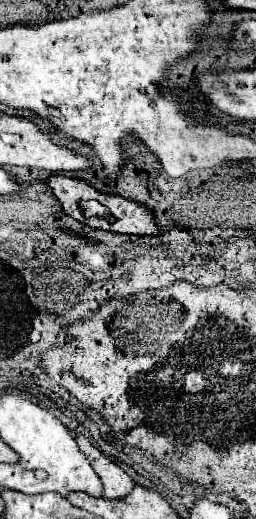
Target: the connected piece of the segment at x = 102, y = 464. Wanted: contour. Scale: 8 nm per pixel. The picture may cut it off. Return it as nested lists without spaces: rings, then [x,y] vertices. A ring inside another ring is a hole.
[[[84,435],[76,437],[76,441],[82,453],[88,457],[90,465],[94,467],[94,471],[98,473],[98,477],[102,479],[106,499],[122,499],[134,489],[134,481],[130,479],[130,475],[126,475],[116,463],[112,463],[104,453],[100,453],[100,449],[96,449]]]

